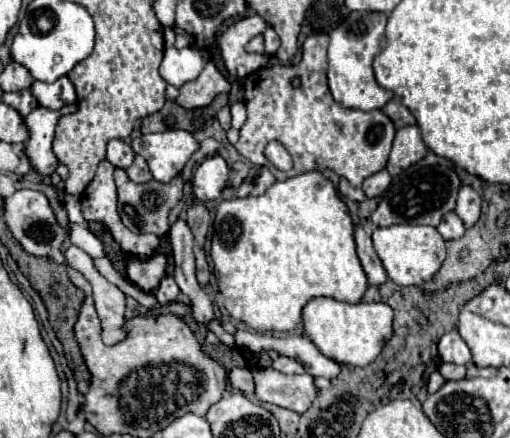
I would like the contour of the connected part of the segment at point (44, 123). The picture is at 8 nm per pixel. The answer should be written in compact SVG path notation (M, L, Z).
M76 104L60 108L56 112L38 106L34 112L30 112L30 116L24 118L24 124L30 132L30 136L24 144L24 152L30 160L32 170L36 170L38 174L46 176L46 174L52 174L56 170L58 158L52 152L52 138L54 138L56 122L60 120L60 116L72 114L76 110L78 110Z

